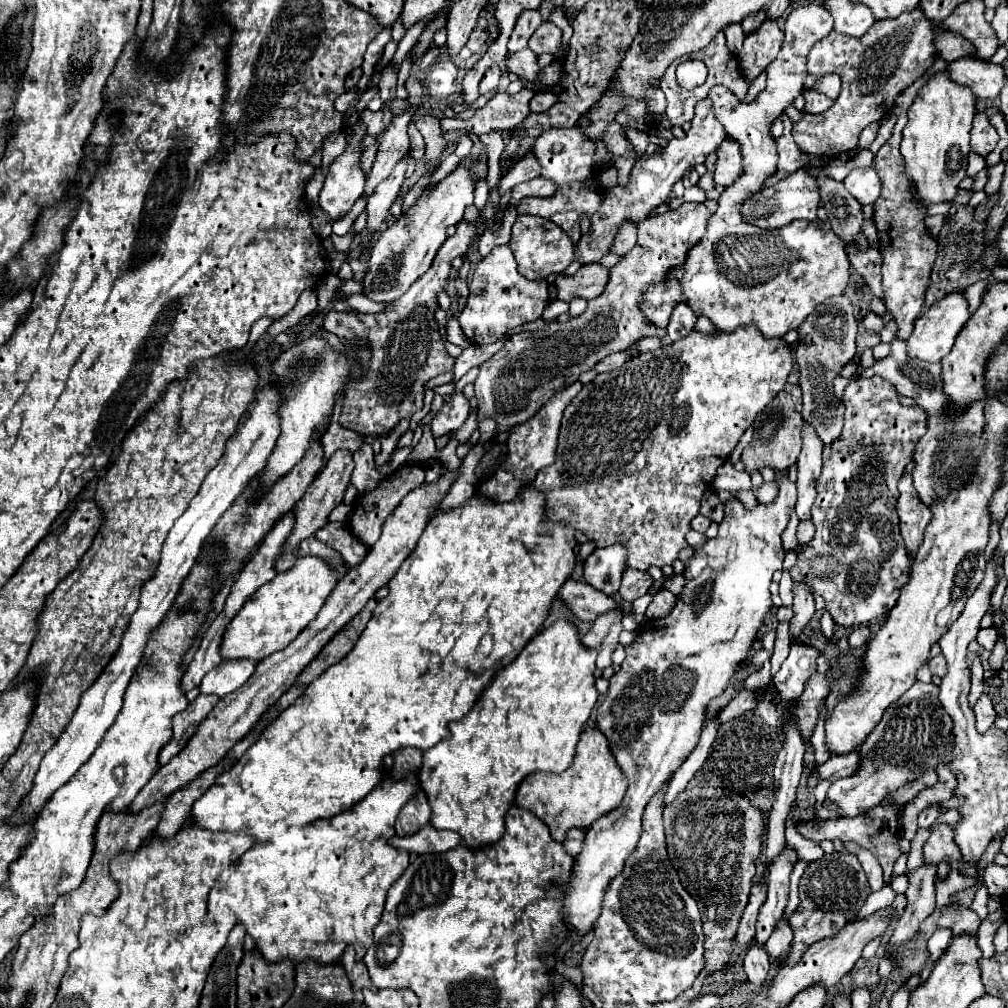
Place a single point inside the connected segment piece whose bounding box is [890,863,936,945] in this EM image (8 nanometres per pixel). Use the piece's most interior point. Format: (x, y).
(921, 902)

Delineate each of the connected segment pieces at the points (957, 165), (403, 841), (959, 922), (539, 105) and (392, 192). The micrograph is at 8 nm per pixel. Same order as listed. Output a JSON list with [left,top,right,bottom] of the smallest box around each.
[[900,71,974,205],[390,825,462,853],[938,901,980,935],[530,93,556,113],[366,157,408,237]]

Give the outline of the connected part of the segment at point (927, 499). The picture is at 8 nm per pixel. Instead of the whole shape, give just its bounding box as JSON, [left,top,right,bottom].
[862,339,988,507]

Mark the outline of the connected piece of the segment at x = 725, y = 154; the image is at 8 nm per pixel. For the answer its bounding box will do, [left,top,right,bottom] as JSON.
[714,137,742,185]

